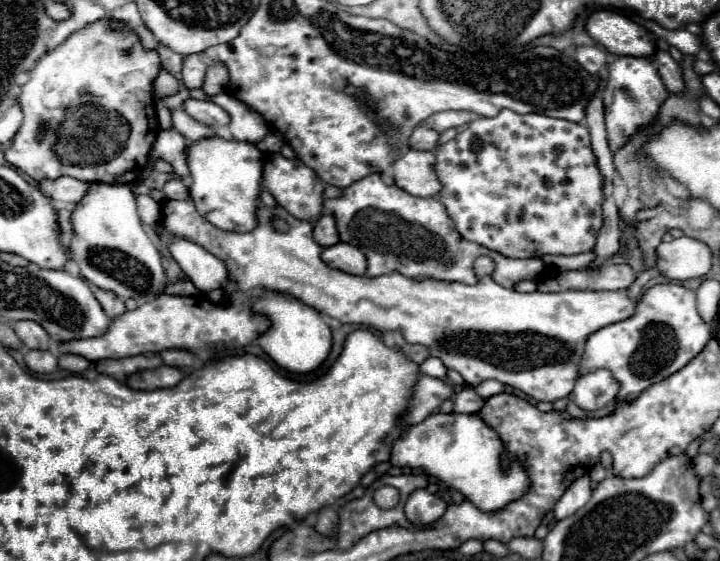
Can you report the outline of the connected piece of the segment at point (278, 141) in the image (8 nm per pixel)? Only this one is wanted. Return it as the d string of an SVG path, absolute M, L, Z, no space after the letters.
M269 133L265 139L255 143L255 147L259 147L259 151L263 151L263 153L279 153L283 141L285 139L279 133Z

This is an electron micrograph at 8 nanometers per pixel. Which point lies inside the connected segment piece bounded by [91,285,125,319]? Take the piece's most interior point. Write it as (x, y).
(113, 306)

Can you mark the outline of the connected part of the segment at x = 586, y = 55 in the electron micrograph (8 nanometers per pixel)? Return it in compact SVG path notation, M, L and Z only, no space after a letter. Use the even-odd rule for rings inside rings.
M577 47L575 59L593 77L597 77L597 79L603 77L603 71L607 67L607 51L597 49L597 47Z

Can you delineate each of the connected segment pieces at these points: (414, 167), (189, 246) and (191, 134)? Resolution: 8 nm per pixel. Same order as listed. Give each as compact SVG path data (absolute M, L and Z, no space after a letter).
M409 149L407 155L393 163L395 185L415 197L435 197L443 183L435 175L435 153Z
M171 235L167 249L199 291L209 293L213 289L221 289L227 283L229 273L225 263L197 243L179 235Z
M171 111L171 115L173 115L173 125L175 125L175 129L177 129L183 137L187 137L187 139L191 139L191 141L217 137L217 133L215 133L211 127L201 125L201 123L195 123L195 119L191 119L185 111Z

